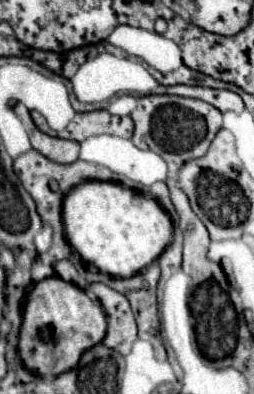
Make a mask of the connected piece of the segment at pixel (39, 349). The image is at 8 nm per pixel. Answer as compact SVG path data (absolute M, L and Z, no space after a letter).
M50 276L32 286L22 312L18 334L18 354L24 366L40 376L58 376L74 368L88 348L98 344L106 334L104 308L90 300L82 288L60 276Z

